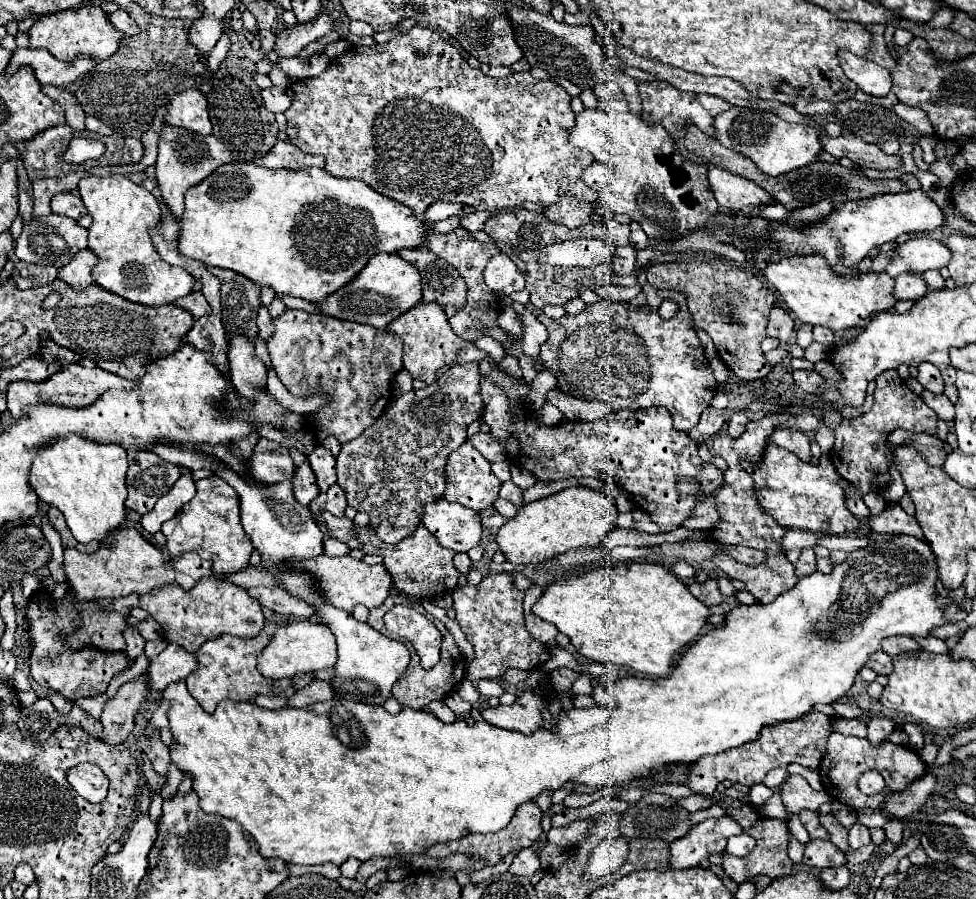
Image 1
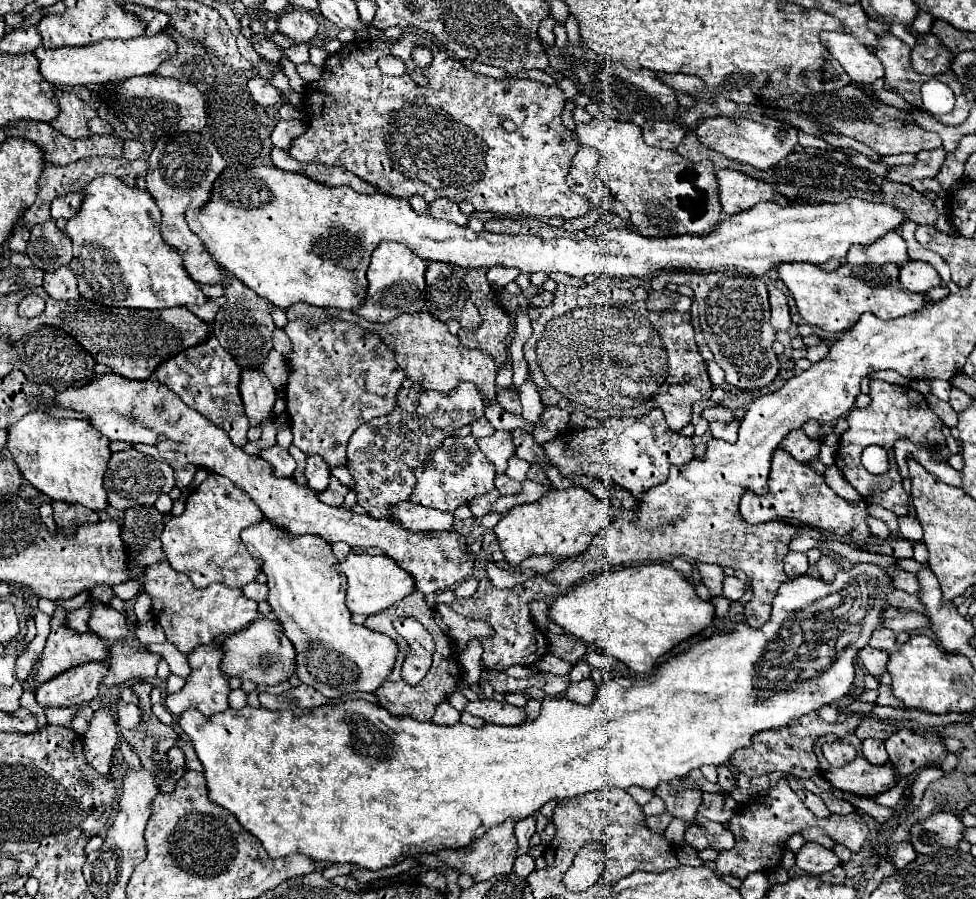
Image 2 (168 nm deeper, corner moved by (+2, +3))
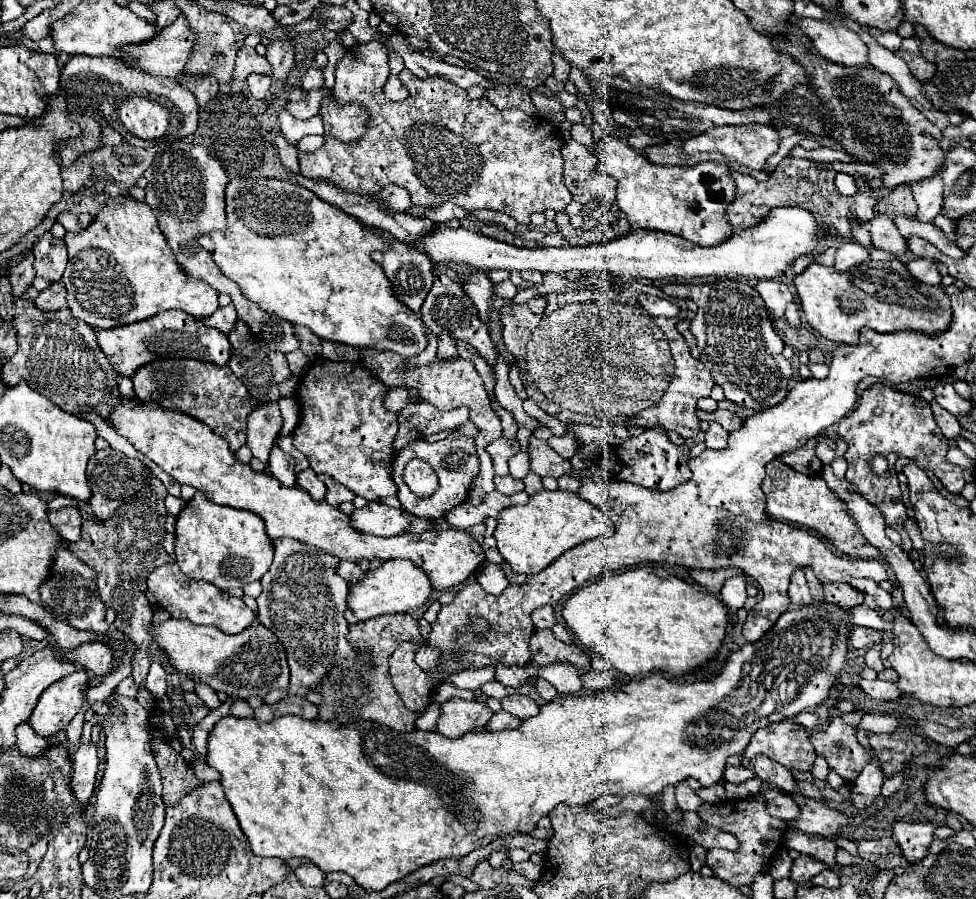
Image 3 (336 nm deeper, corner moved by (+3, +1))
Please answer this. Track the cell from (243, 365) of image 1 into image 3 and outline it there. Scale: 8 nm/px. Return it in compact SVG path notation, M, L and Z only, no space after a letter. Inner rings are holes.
M273 401L269 405L257 405L247 417L247 445L251 453L263 463L269 459L269 451L275 445L279 429L281 413Z

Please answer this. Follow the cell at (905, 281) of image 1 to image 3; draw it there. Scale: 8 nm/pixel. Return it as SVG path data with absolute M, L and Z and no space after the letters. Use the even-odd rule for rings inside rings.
M915 257L913 261L907 263L907 269L913 277L917 277L917 281L921 281L925 285L939 285L941 283L941 273L937 271L935 263L929 259Z

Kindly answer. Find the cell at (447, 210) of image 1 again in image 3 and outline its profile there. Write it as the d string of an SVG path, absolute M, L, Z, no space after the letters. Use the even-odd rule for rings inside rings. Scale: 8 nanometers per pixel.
M389 185L383 191L377 193L379 199L383 199L385 203L391 205L393 211L407 211L411 209L411 201L409 201L409 193L397 185Z

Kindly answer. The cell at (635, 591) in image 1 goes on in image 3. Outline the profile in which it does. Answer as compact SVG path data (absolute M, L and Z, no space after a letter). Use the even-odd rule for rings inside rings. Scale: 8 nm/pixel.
M657 565L635 567L581 587L565 601L561 615L565 619L565 627L585 647L589 647L591 651L613 663L621 673L627 673L631 677L639 677L651 671L667 671L671 675L695 671L721 647L727 627L727 613L723 601L717 595L701 593L687 581L667 573L663 567Z

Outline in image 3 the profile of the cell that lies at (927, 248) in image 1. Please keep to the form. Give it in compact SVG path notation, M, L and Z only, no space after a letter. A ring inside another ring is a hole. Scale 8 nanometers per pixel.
M853 239L843 241L837 249L837 255L835 255L835 269L847 271L853 265L871 261L871 249L873 249L873 245L861 245Z

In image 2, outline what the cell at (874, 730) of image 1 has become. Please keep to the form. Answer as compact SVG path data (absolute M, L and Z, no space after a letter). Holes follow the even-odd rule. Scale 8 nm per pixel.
M864 739L862 745L864 745L862 753L868 759L868 763L872 763L872 765L886 765L888 753L886 753L882 741L878 741L878 739Z

